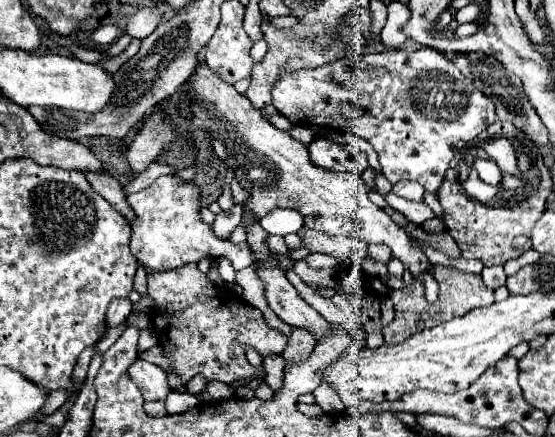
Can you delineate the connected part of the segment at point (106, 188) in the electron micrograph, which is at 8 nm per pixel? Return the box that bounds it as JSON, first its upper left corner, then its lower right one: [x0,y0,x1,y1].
[84,171,132,221]

